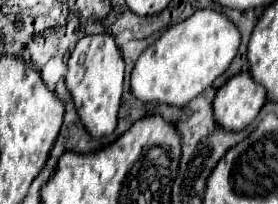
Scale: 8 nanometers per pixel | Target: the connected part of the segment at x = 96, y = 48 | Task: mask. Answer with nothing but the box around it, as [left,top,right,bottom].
[66,34,124,138]

